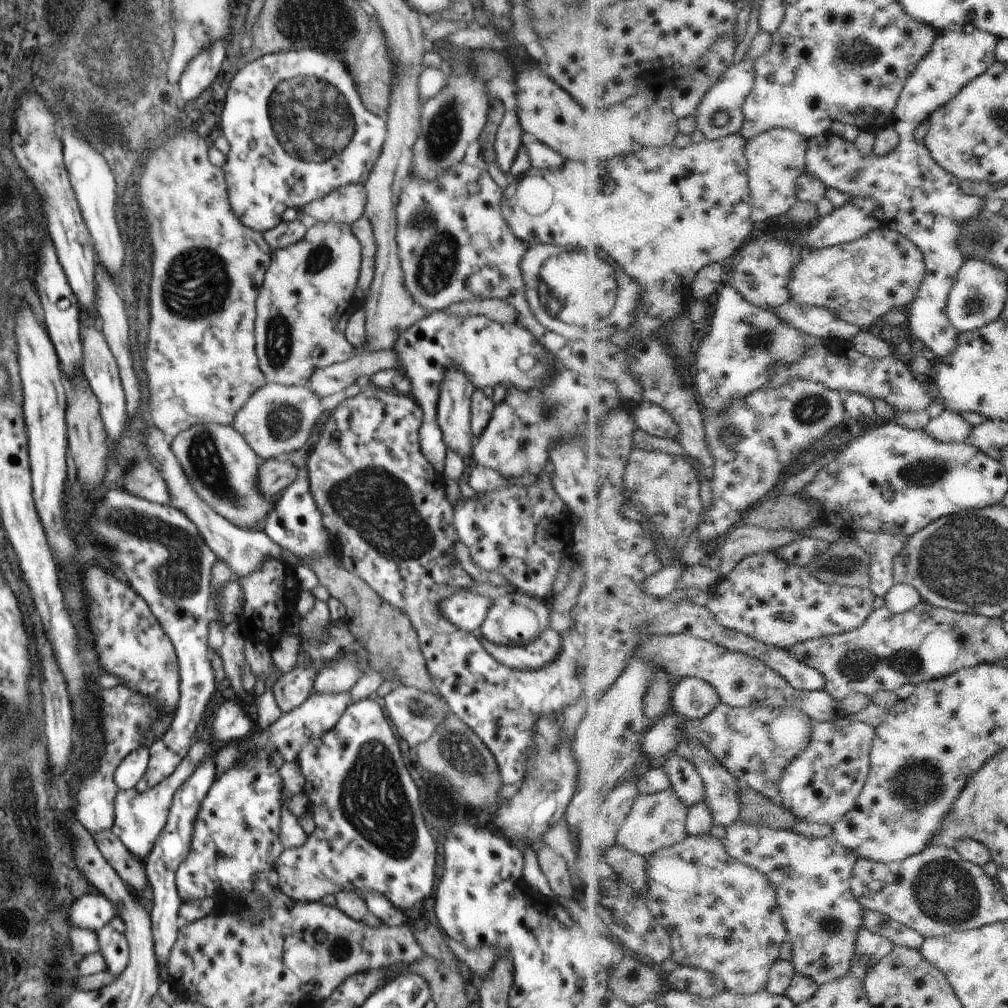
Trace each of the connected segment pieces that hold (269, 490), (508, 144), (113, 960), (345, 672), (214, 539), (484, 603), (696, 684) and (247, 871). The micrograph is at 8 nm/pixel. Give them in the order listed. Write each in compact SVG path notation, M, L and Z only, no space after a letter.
M284 457L265 460L257 472L258 490L270 500L276 500L281 492L292 484L298 471L299 469Z
M507 110L495 136L497 166L507 176L510 176L512 163L516 158L518 149L523 144L520 137L521 132L522 127L517 112Z
M111 926L97 930L99 947L106 959L105 971L112 976L119 977L129 963L129 944L123 933L119 933Z
M351 653L346 657L327 663L321 672L315 676L311 692L312 694L348 693L358 678L361 677L361 674L357 665L357 655Z
M156 425L147 429L145 443L149 450L150 459L156 460L153 465L167 482L169 498L171 499L170 505L177 508L188 520L192 521L208 548L211 548L217 558L222 559L233 570L236 580L261 567L261 562L268 557L281 558L281 546L276 544L264 531L252 531L233 525L214 511L207 502L204 502L192 488L187 474L172 450L171 444L168 444L164 439L165 434L162 430Z
M464 590L445 598L439 604L439 611L461 629L478 633L478 628L487 617L491 604L490 597Z
M686 677L675 688L673 707L691 719L703 719L722 703L720 691L707 680Z
M248 753L229 771L216 774L194 823L190 854L176 873L182 901L254 890L254 874L266 873L285 847L280 842L280 809L283 792L279 770L263 753Z

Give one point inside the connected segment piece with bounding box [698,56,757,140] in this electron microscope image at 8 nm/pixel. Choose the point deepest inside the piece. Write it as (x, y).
(730, 95)

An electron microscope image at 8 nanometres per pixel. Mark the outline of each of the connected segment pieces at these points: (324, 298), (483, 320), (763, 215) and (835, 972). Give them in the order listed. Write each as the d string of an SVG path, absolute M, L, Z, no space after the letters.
M328 221L327 223L317 222L307 229L302 240L295 242L293 245L272 252L271 263L265 272L262 286L259 288L257 299L255 300L256 318L255 318L255 351L258 355L260 370L264 373L268 383L278 383L281 385L298 385L305 386L308 379L314 371L324 368L334 363L341 363L353 356L354 346L345 337L345 330L349 318L356 312L360 302L355 298L355 290L359 279L361 269L361 244L351 225Z
M432 311L405 328L393 344L393 351L400 362L400 372L410 379L413 399L423 410L419 428L421 451L434 470L443 475L448 448L437 423L437 404L443 377L449 367L459 368L476 389L500 385L528 391L548 381L556 358L564 358L546 350L520 322L499 323L486 315L464 318L442 311Z
M778 127L749 141L747 155L749 175L755 200L753 219L764 222L786 214L798 204L798 178L808 172L808 154L811 139L794 129Z
M741 818L726 827L724 843L734 858L761 870L777 888L779 905L789 926L789 936L795 944L793 960L797 972L812 977L821 985L850 975L850 968L858 959L858 937L865 927L865 906L857 899L852 886L854 867L859 856L832 836L818 839L805 837L794 830L758 828L747 825Z

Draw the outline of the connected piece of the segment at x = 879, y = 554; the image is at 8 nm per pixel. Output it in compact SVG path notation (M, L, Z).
M860 531L855 537L873 556L873 583L871 587L878 596L885 597L895 585L895 560L912 537L890 533Z

